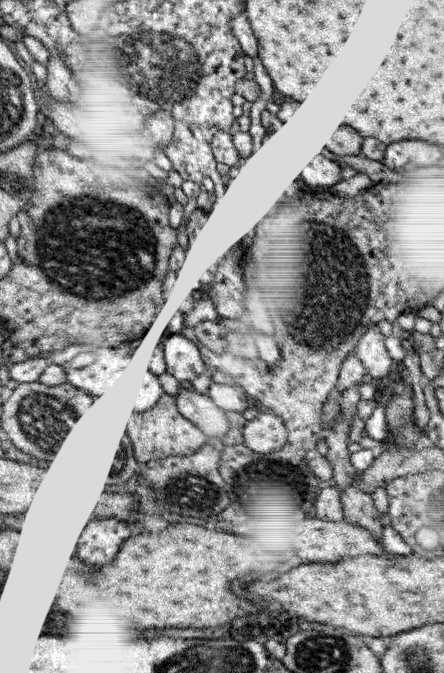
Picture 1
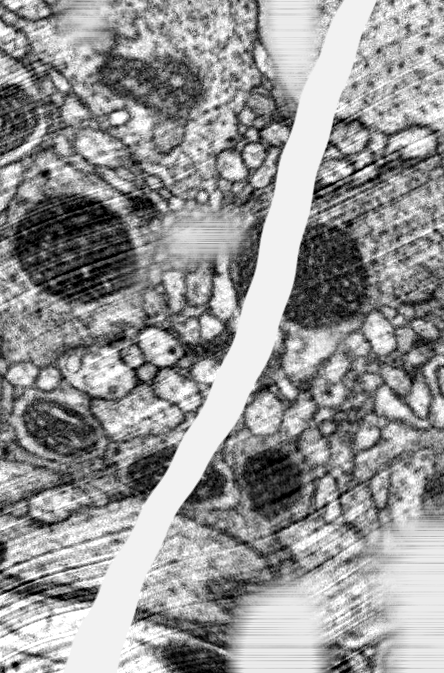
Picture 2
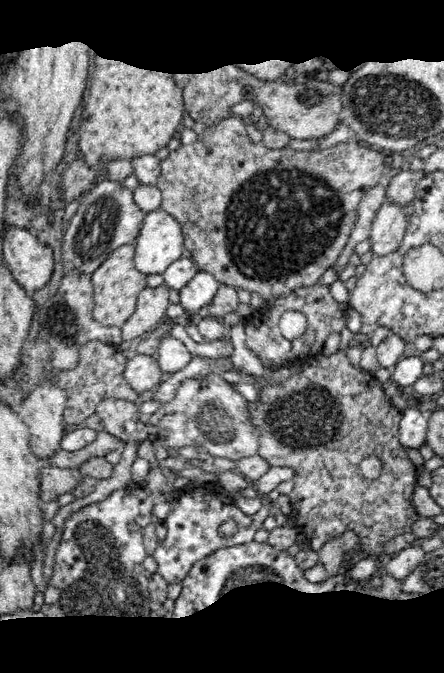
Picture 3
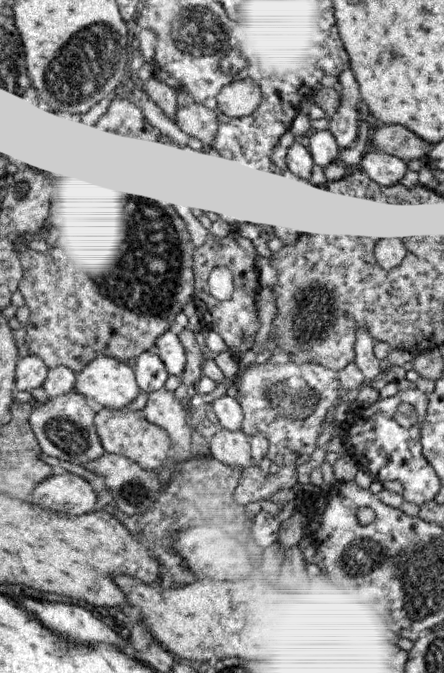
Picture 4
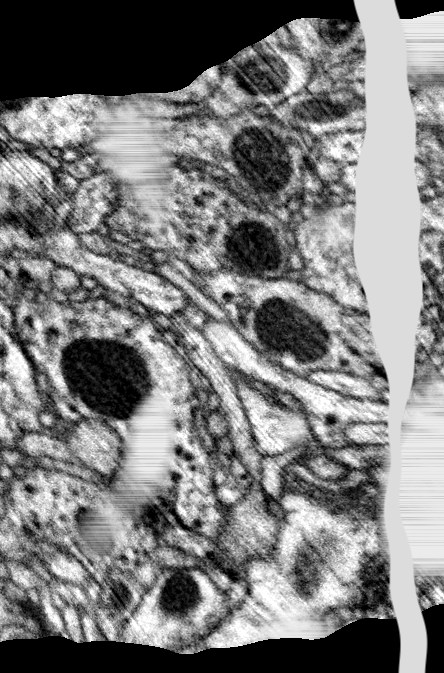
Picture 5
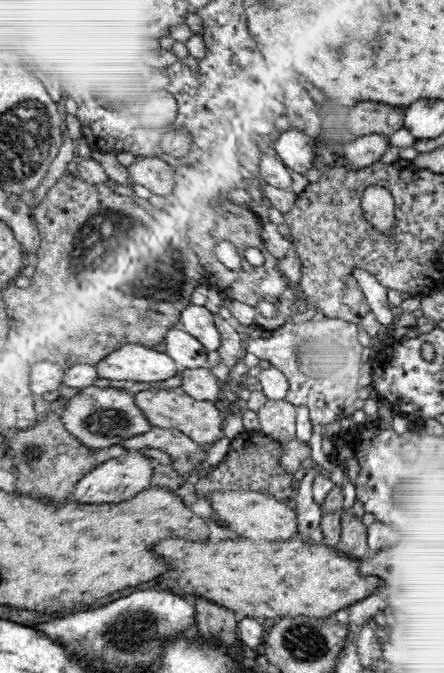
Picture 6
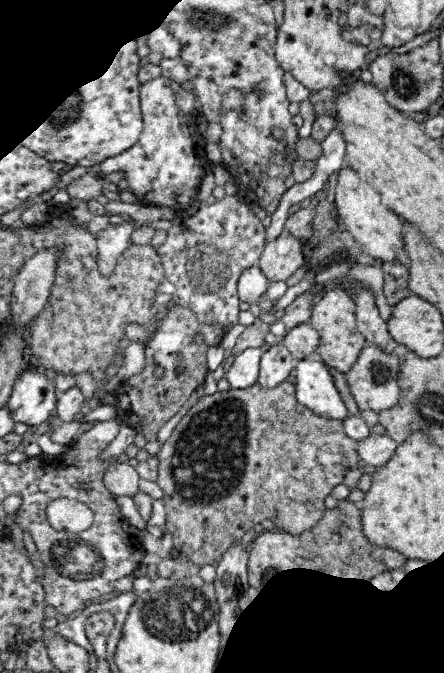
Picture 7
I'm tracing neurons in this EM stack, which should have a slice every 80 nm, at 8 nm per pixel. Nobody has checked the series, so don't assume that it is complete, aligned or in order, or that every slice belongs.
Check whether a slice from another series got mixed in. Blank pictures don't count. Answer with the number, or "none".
5

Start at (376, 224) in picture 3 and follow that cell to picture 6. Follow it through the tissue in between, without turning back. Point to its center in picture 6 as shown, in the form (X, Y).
(154, 173)

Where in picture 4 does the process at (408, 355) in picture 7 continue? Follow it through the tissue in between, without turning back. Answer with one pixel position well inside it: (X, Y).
(16, 444)

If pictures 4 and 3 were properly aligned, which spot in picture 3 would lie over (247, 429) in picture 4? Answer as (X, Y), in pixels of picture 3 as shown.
(165, 383)

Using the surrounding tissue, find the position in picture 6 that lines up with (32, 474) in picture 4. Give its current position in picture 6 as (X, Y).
(68, 476)

